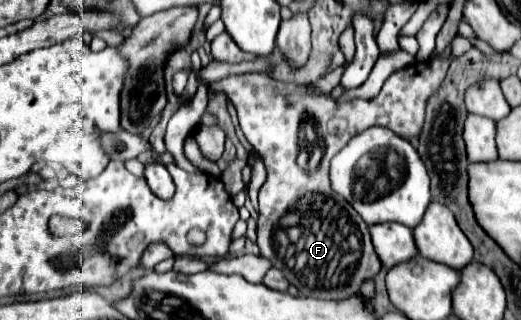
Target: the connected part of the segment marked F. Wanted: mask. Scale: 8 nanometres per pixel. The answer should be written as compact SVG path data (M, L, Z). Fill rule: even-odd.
M433 60L433 62L419 62L419 64L409 64L407 68L395 70L383 84L381 92L371 98L351 98L345 102L339 102L331 94L321 94L313 84L309 86L299 86L293 82L283 82L275 80L267 74L241 74L241 76L227 76L219 82L213 84L215 92L225 94L239 116L241 130L245 132L245 138L249 144L259 152L263 158L263 164L267 168L267 180L259 190L259 228L257 228L257 246L261 250L261 256L267 258L277 270L283 272L283 276L293 284L301 296L313 296L313 298L327 298L327 300L339 300L341 296L353 296L353 292L359 292L361 282L365 278L373 278L379 268L381 260L371 244L369 236L369 226L363 222L361 216L357 216L357 210L347 204L347 208L341 208L335 200L331 202L325 190L331 190L329 182L329 162L331 158L357 134L371 126L383 126L397 136L405 140L413 140L421 136L421 128L425 122L425 106L427 100L441 88L445 76L447 76L449 60ZM305 114L311 114L317 120L317 132L325 136L323 140L323 158L317 168L317 172L307 172L297 166L295 158L299 152L299 122Z

